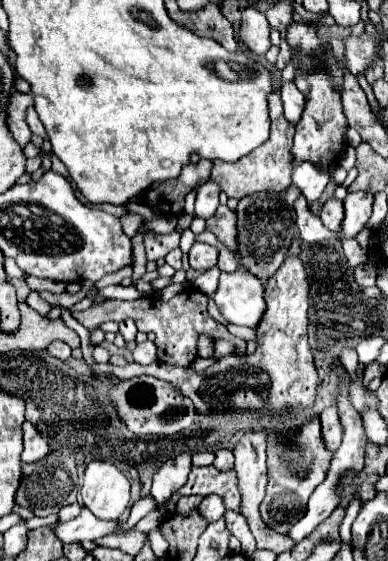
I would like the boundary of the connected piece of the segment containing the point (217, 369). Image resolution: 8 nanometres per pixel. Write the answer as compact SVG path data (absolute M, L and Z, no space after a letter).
M288 256L278 268L278 272L266 282L266 316L262 324L258 324L258 348L252 356L246 358L248 366L260 370L240 370L228 372L222 364L212 364L204 372L192 372L192 368L166 366L162 362L154 362L150 366L138 363L126 364L124 367L110 363L95 364L90 367L93 374L110 374L119 379L134 376L150 375L160 380L172 382L184 396L188 396L200 412L214 408L270 408L274 412L284 408L306 408L314 402L318 374L314 368L314 360L308 348L308 308L310 308L310 286L306 266L298 256Z

